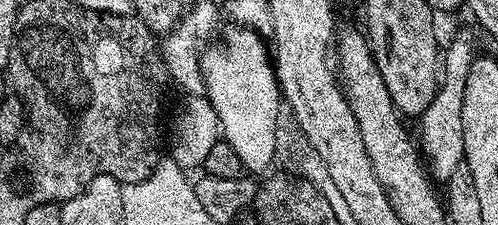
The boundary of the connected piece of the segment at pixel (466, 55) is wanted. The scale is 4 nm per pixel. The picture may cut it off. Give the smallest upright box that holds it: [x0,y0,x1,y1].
[417,36,477,182]

